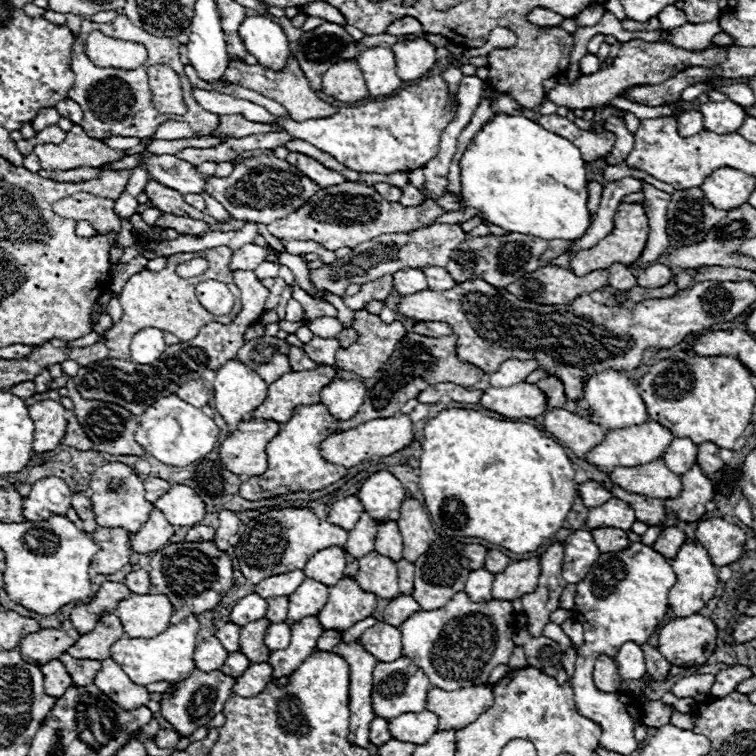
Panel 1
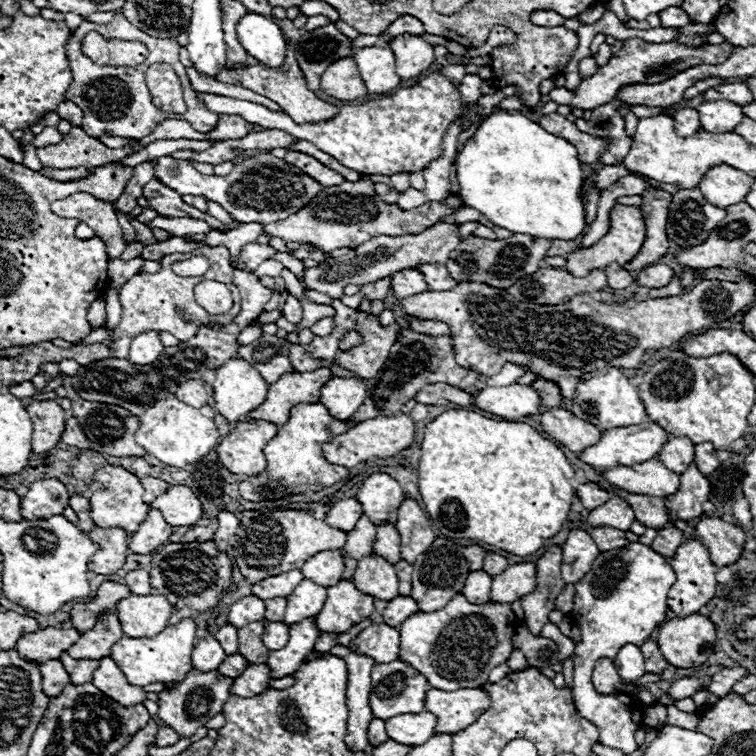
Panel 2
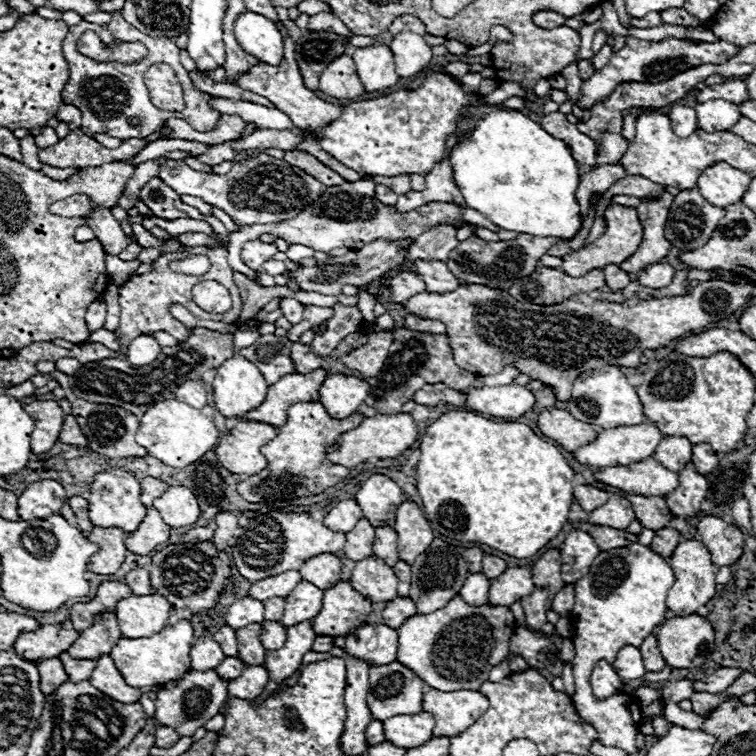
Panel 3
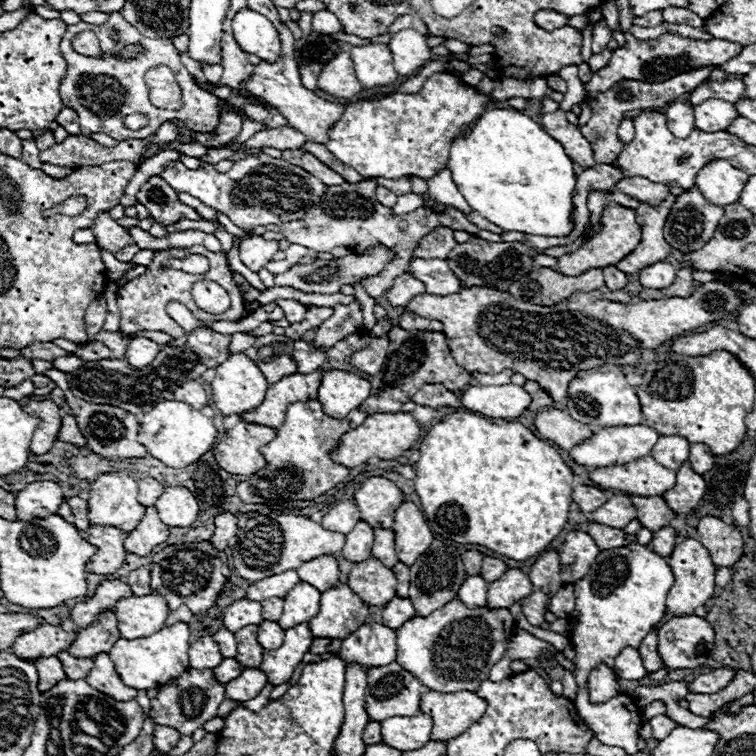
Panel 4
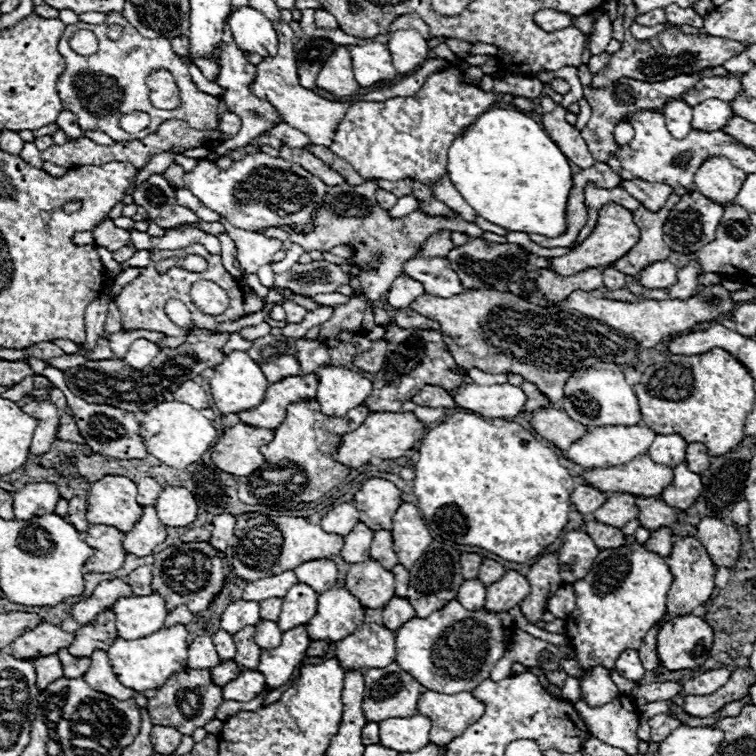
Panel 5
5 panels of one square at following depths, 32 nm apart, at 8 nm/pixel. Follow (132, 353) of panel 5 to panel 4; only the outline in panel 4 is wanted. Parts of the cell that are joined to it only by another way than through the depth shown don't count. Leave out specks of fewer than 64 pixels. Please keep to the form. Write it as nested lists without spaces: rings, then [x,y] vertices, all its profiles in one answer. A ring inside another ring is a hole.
[[[136,338],[128,346],[126,362],[132,368],[144,368],[144,366],[148,366],[156,358],[158,352],[160,352],[160,346],[156,342],[152,342],[148,338]]]

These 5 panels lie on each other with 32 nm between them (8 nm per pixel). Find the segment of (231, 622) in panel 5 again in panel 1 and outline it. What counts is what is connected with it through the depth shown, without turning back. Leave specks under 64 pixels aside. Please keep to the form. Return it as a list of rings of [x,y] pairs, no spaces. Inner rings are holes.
[[[250,594],[232,606],[230,622],[234,622],[236,626],[244,626],[248,622],[262,620],[264,614],[266,614],[266,600],[260,598],[258,594]]]

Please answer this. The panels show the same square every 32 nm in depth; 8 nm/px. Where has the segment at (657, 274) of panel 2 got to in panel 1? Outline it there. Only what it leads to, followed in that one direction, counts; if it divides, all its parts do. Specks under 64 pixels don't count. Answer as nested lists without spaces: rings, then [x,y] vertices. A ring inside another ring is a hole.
[[[654,262],[654,264],[648,264],[646,268],[642,268],[638,272],[636,280],[638,280],[638,286],[644,286],[644,288],[660,288],[672,280],[672,270],[666,264]]]

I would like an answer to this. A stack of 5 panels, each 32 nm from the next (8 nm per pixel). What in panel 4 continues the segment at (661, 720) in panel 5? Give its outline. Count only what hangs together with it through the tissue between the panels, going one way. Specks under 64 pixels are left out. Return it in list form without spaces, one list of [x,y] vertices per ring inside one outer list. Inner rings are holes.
[[[658,714],[650,720],[650,726],[654,730],[654,740],[664,740],[664,736],[668,736],[670,730],[676,728],[678,724],[672,718],[668,718],[666,714]]]

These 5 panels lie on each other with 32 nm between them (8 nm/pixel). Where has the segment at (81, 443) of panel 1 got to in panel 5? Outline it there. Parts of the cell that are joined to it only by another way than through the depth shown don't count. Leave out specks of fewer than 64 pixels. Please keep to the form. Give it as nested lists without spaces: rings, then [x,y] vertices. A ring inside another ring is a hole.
[[[68,414],[60,416],[60,426],[58,426],[56,436],[62,438],[62,440],[70,440],[70,442],[84,442],[84,438],[78,432],[78,426],[76,426],[74,418],[68,416]]]

